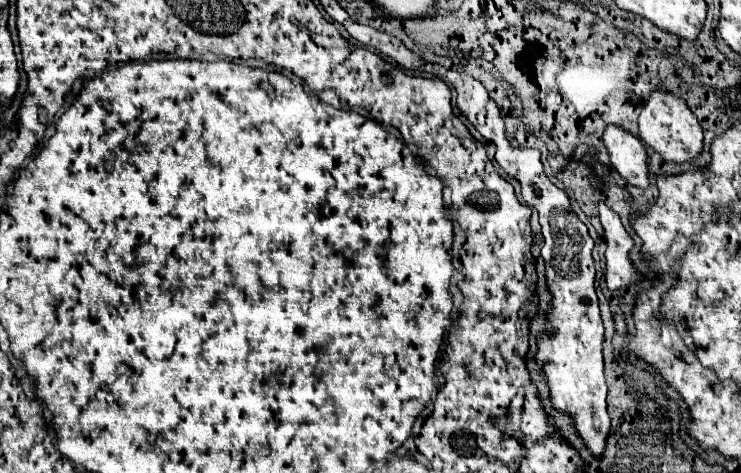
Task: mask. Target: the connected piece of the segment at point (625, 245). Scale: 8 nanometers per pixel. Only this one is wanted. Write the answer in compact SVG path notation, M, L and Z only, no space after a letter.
M599 202L599 218L607 242L605 280L609 290L625 290L631 284L641 284L645 276L633 266L633 260L629 258L629 252L633 248L633 238L625 232L619 214L613 212L609 206L605 206L605 202Z

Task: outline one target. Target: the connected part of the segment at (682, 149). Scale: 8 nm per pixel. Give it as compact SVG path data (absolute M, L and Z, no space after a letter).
M663 88L651 94L647 106L639 116L639 138L647 146L653 146L653 150L657 150L661 158L669 164L689 162L703 152L703 128L699 120L693 116L693 112L681 98L667 94Z

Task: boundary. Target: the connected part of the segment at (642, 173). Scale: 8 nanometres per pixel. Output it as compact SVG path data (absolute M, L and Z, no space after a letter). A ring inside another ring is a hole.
M607 126L603 142L615 170L629 184L649 188L649 154L641 140L619 126Z

